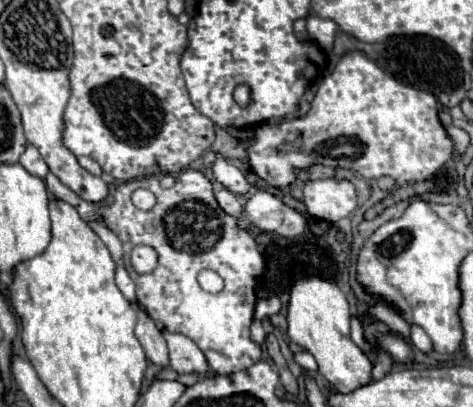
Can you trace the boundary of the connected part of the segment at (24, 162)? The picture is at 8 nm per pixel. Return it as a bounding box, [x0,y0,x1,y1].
[20,145,48,179]

